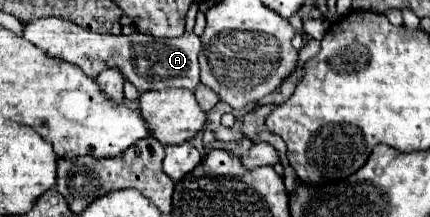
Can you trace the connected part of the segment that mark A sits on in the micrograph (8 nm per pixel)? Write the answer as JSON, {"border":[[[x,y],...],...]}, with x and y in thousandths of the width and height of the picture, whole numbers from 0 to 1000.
{"border":[[[98,74],[70,101],[56,101],[51,157],[60,184],[84,203],[116,258],[135,258],[153,286],[181,295],[205,350],[223,359],[237,313],[274,304],[288,359],[307,369],[307,387],[321,406],[326,433],[344,415],[377,415],[377,406],[400,406],[400,396],[451,415],[465,387],[460,249],[470,230],[470,194],[465,194],[465,166],[456,157],[433,147],[419,175],[386,175],[386,184],[335,166],[326,147],[312,147],[302,166],[219,157],[177,120],[172,101],[153,101],[126,74]]]}

